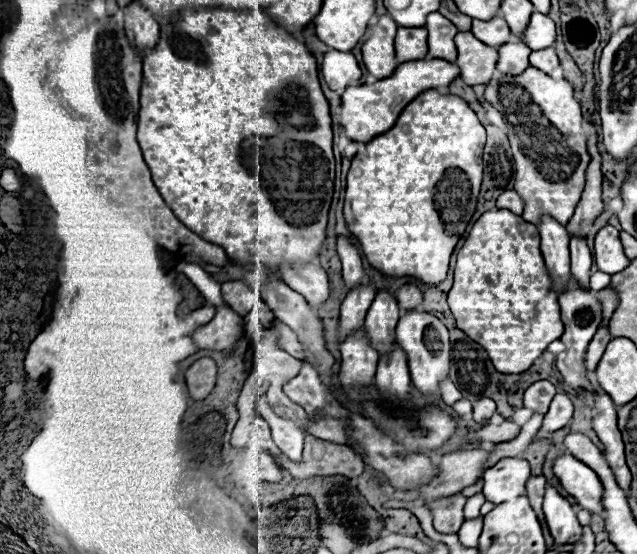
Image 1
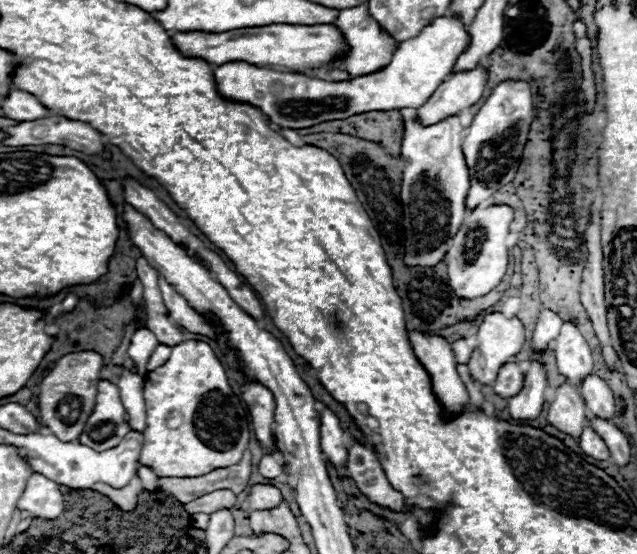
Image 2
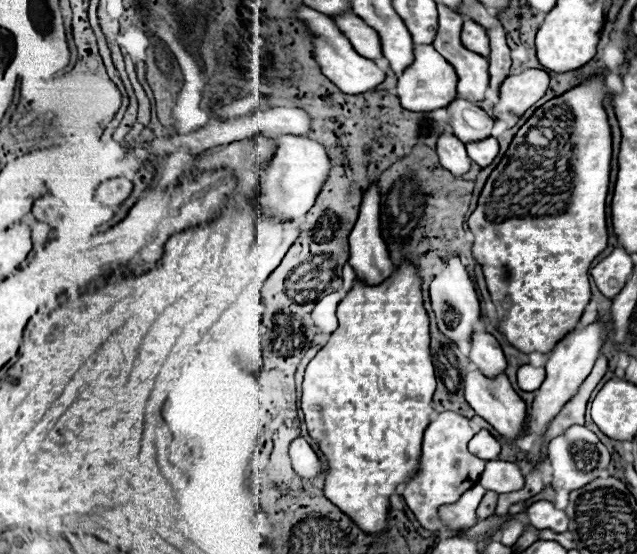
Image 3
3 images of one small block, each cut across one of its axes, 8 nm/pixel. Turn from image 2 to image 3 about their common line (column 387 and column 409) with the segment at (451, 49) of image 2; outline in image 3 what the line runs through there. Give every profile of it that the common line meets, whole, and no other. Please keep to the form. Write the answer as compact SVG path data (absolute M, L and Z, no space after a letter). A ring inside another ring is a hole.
M414 46L414 62L398 78L398 98L406 110L432 112L446 108L452 100L456 100L456 84L458 76L454 74L454 68L450 68L450 64L438 56L434 46Z

